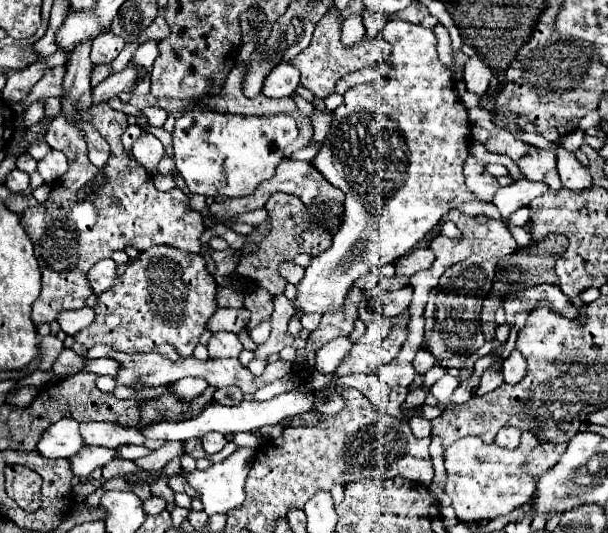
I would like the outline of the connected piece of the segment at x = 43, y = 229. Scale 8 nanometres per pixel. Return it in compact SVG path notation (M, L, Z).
M99 103L93 105L93 125L111 147L111 155L103 167L91 165L85 139L63 115L57 115L49 123L45 141L51 149L67 155L69 169L57 183L53 181L49 199L29 207L21 217L43 275L43 289L31 313L35 325L53 323L61 309L85 307L85 299L91 295L87 271L125 245L133 245L139 251L153 245L169 245L187 253L199 253L201 249L199 235L205 231L203 217L191 209L187 195L181 189L171 189L169 193L157 191L153 177L133 157L125 155L121 135L129 125L127 115L111 109L107 103Z

